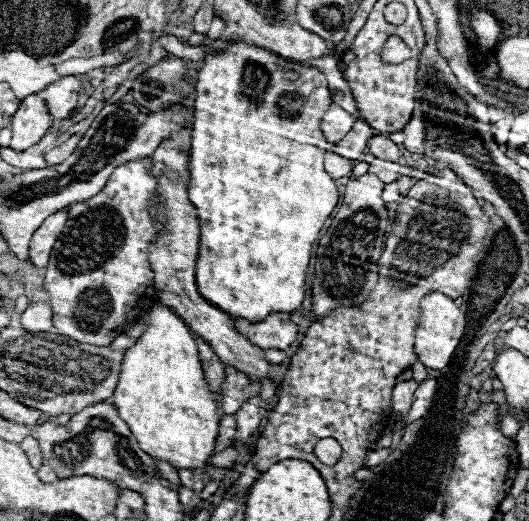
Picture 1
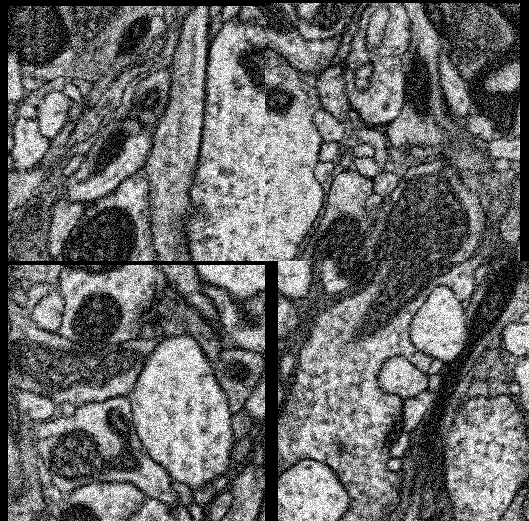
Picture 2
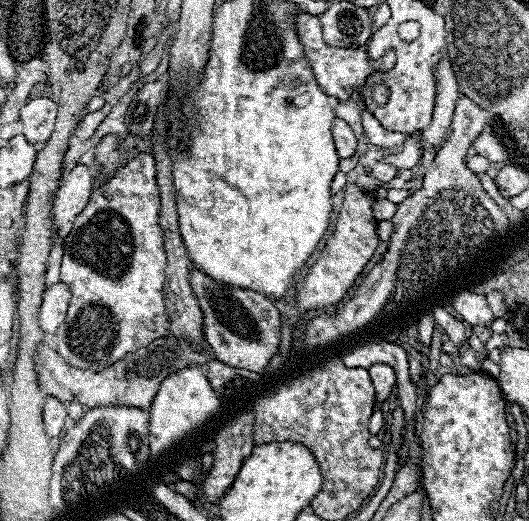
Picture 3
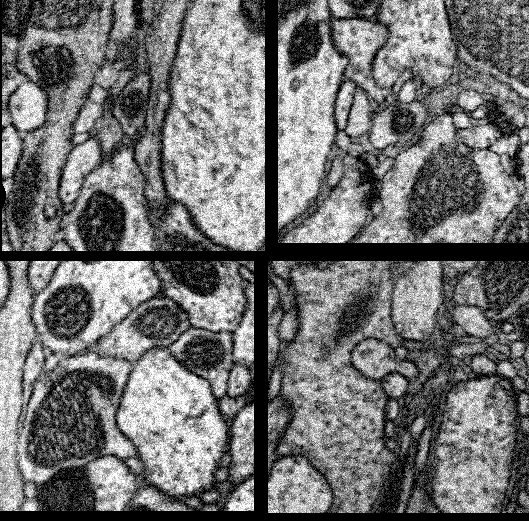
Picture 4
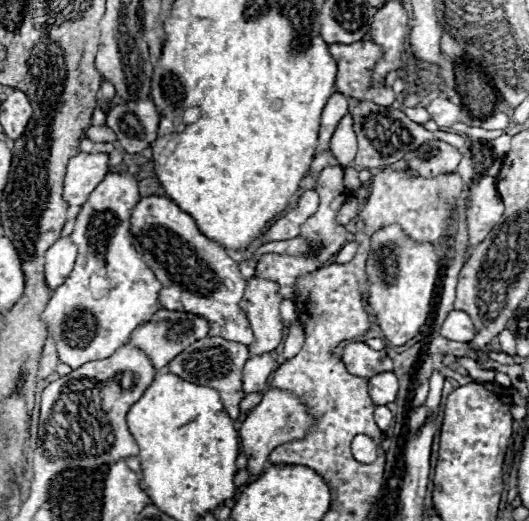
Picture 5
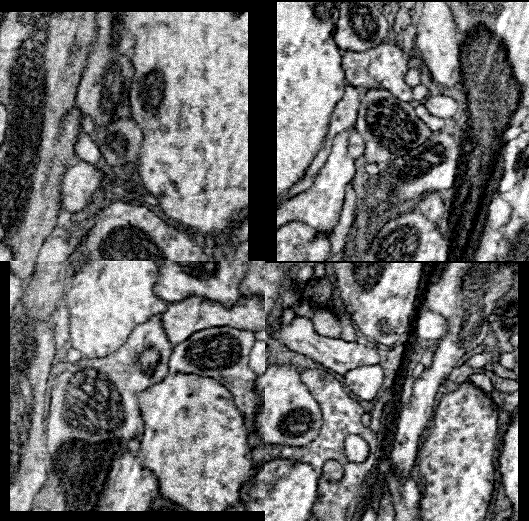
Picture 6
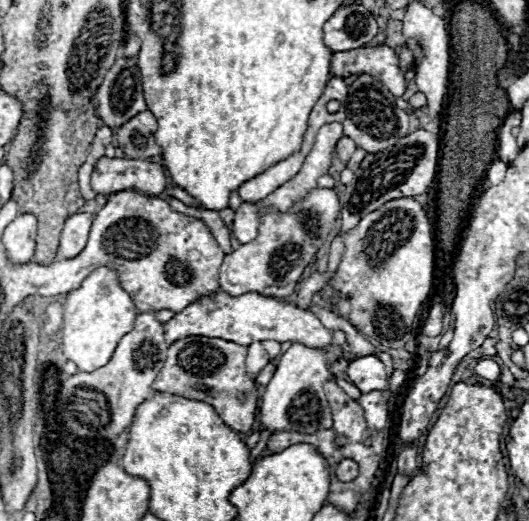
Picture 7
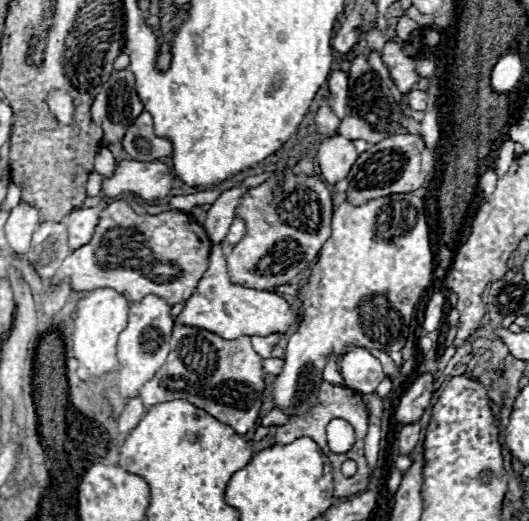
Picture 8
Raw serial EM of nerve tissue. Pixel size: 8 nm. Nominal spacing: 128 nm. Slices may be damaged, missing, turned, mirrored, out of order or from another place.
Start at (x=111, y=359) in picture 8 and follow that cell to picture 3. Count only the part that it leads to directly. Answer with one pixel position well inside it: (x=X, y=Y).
(x=114, y=261)

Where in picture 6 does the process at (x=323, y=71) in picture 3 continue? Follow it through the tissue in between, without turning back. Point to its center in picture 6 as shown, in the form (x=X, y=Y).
(x=383, y=68)

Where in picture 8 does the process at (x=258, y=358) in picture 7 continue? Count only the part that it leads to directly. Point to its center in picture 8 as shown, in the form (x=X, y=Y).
(x=263, y=346)

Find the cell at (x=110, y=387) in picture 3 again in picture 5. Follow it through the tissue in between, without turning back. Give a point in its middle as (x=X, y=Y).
(x=169, y=332)

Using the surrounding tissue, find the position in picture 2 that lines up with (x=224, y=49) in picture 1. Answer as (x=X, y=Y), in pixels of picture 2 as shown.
(x=231, y=55)

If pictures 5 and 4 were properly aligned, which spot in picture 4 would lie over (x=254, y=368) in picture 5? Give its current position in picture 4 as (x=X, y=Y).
(x=243, y=357)

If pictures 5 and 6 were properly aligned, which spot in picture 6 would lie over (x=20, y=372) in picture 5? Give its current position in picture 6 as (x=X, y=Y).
(x=30, y=361)

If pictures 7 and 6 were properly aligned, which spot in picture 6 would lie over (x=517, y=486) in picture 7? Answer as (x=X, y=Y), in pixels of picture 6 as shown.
(x=505, y=488)

